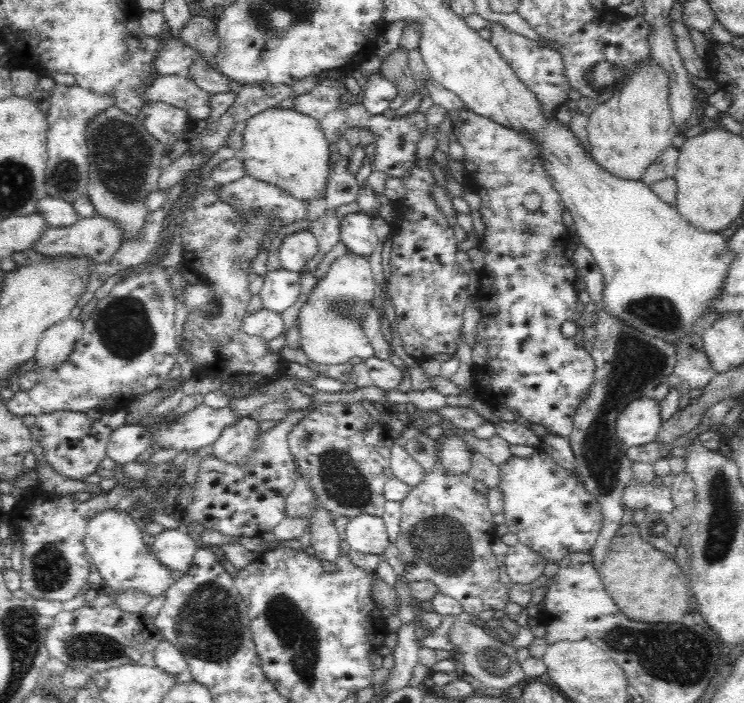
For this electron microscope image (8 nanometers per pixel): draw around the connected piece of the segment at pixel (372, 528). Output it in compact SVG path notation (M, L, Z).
M358 514L348 519L344 532L352 554L379 555L389 543L384 520L378 516Z

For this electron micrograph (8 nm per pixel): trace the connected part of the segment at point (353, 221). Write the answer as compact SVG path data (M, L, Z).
M359 211L341 218L339 240L358 256L367 257L376 250L378 237L372 228L372 217Z

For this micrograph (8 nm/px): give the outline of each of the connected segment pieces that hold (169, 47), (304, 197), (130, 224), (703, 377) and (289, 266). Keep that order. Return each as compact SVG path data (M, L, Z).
M170 39L161 45L152 70L154 75L160 76L184 74L190 63L196 61L200 61L200 55L194 49L190 49L182 40Z
M270 107L245 121L240 157L247 175L276 185L296 199L308 203L324 190L330 174L329 140L320 124L296 108Z
M109 108L106 113L99 115L86 130L86 140L89 148L89 183L85 195L93 204L96 214L113 222L121 232L121 242L134 240L142 234L146 226L146 218L150 209L146 198L150 192L158 190L158 180L163 167L167 163L163 146L146 133L144 127L134 116L122 113L120 108Z
M694 351L687 357L678 357L673 373L689 384L692 390L702 390L717 373L710 364L708 357L701 351Z
M310 229L292 232L282 238L278 258L282 269L300 272L318 250L318 241Z

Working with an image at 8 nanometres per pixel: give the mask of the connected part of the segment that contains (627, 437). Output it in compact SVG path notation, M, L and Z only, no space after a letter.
M643 396L629 402L615 420L618 438L624 447L640 446L657 438L663 422L659 401Z

